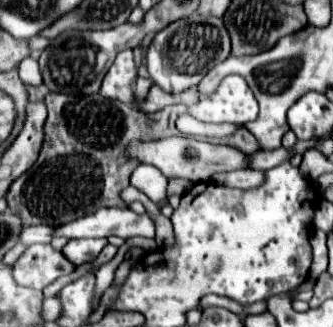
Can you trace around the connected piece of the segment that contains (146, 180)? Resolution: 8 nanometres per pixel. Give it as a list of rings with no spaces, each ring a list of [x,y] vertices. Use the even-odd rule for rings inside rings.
[[[137,165],[131,173],[131,185],[143,191],[155,205],[165,205],[167,201],[167,177],[153,165]]]

